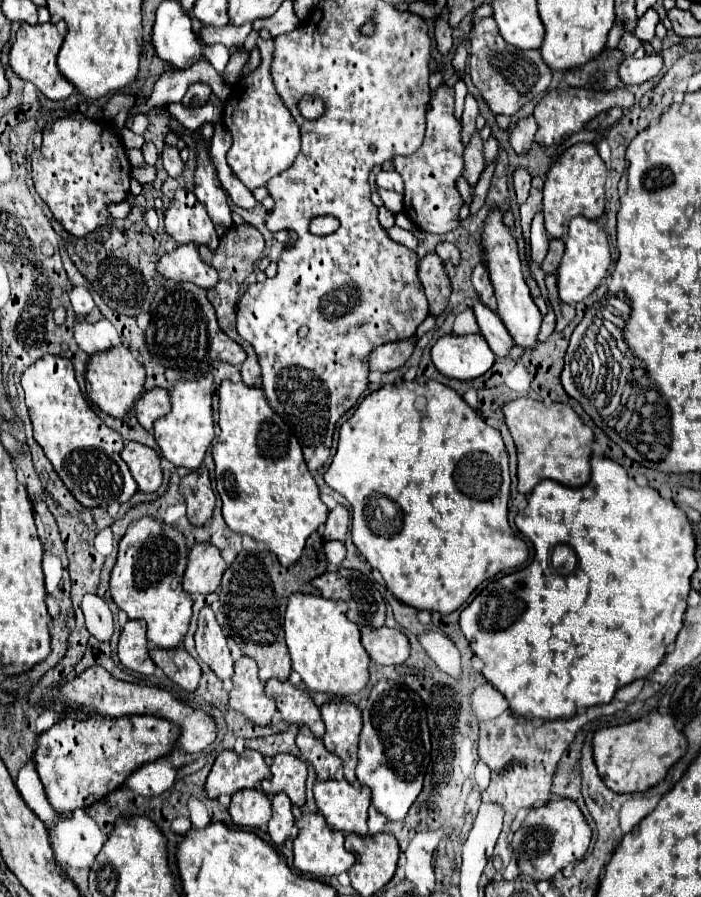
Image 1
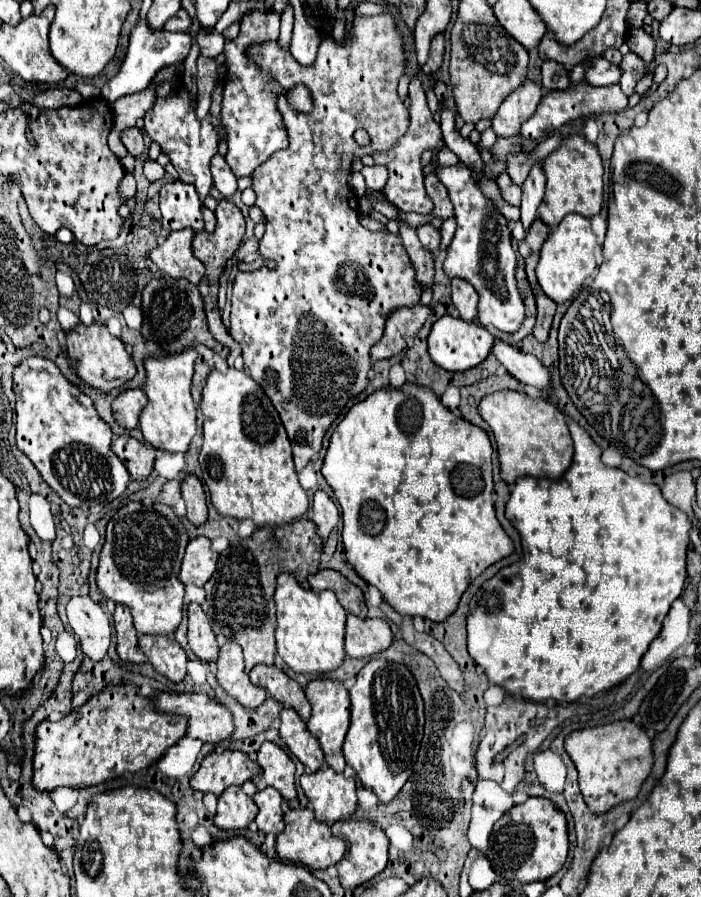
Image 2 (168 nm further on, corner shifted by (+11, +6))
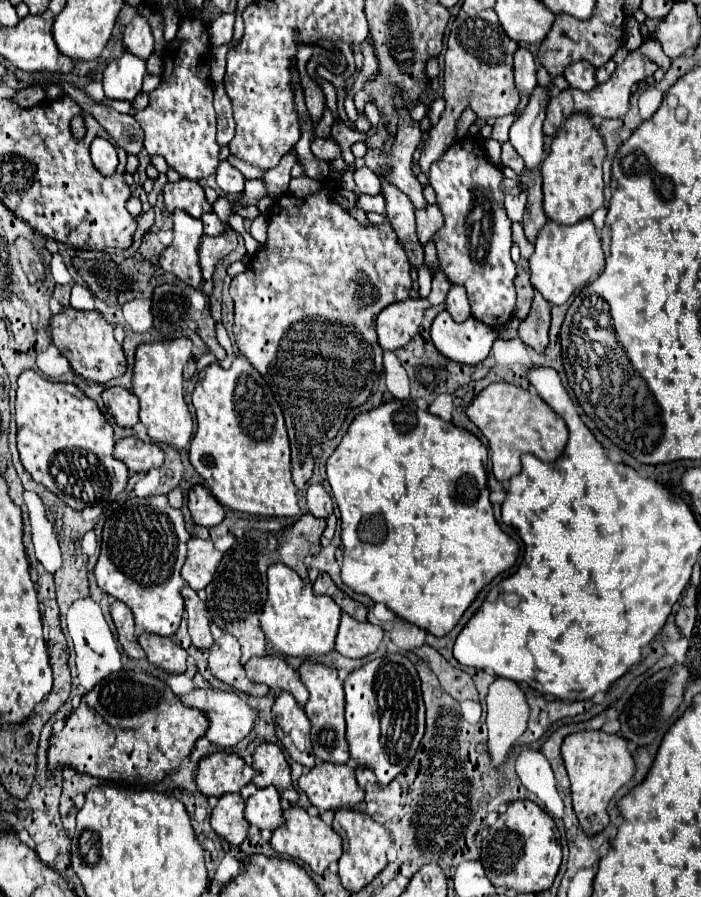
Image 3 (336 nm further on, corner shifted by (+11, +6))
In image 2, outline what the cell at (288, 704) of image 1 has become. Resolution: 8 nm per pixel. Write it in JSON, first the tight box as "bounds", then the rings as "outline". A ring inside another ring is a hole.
{"bounds":[250,666,310,720],"outline":[[[254,666],[250,670],[250,680],[256,686],[262,686],[268,696],[278,700],[284,708],[294,708],[302,720],[310,718],[310,702],[304,694],[304,688],[276,666]]]}

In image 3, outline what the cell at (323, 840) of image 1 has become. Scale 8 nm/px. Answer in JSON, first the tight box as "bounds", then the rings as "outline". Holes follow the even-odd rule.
{"bounds":[270,806,342,874],"outline":[[[294,806],[294,808],[284,810],[284,818],[286,818],[284,824],[274,830],[272,840],[270,840],[270,846],[278,854],[302,860],[316,874],[322,874],[332,862],[338,862],[338,858],[342,856],[342,840],[332,830],[332,826],[328,826],[320,816],[310,816],[306,810]]]}

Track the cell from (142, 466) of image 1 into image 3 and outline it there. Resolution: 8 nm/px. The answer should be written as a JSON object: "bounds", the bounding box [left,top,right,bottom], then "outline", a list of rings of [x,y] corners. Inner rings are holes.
{"bounds":[114,438,164,472],"outline":[[[122,438],[114,444],[114,458],[122,460],[132,472],[148,472],[162,466],[164,452],[154,442],[144,442],[140,438]]]}

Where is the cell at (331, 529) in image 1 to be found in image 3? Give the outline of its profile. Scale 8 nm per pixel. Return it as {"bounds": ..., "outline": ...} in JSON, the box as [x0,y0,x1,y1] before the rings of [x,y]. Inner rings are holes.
{"bounds":[306,484,332,520],"outline":[[[322,484],[310,486],[308,492],[306,492],[306,500],[308,500],[308,510],[310,510],[312,516],[326,520],[332,514],[332,498],[324,490]]]}

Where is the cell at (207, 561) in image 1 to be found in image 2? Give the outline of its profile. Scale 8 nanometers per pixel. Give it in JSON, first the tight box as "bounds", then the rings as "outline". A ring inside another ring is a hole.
{"bounds":[180,536,218,586],"outline":[[[196,536],[186,546],[186,554],[182,560],[180,582],[204,586],[216,570],[218,554],[210,548],[210,540],[206,536]]]}

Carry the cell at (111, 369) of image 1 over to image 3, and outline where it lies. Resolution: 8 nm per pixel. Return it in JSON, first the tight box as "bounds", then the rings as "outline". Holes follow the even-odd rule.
{"bounds":[50,308,126,384],"outline":[[[66,308],[62,314],[54,316],[50,322],[52,342],[60,350],[60,354],[70,362],[72,370],[86,380],[94,380],[98,384],[106,384],[112,378],[118,378],[126,372],[126,354],[122,344],[114,338],[114,328],[102,318],[98,312],[82,312],[74,308]]]}

